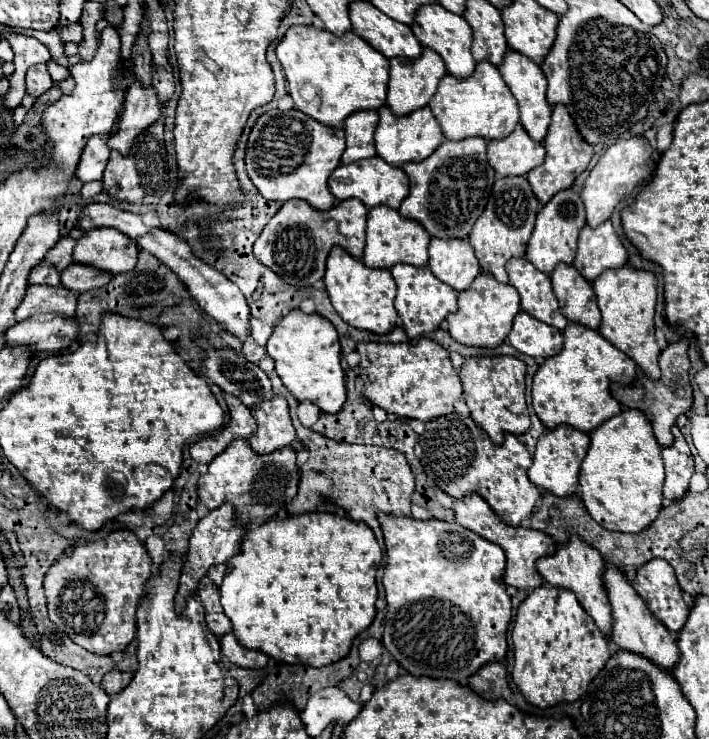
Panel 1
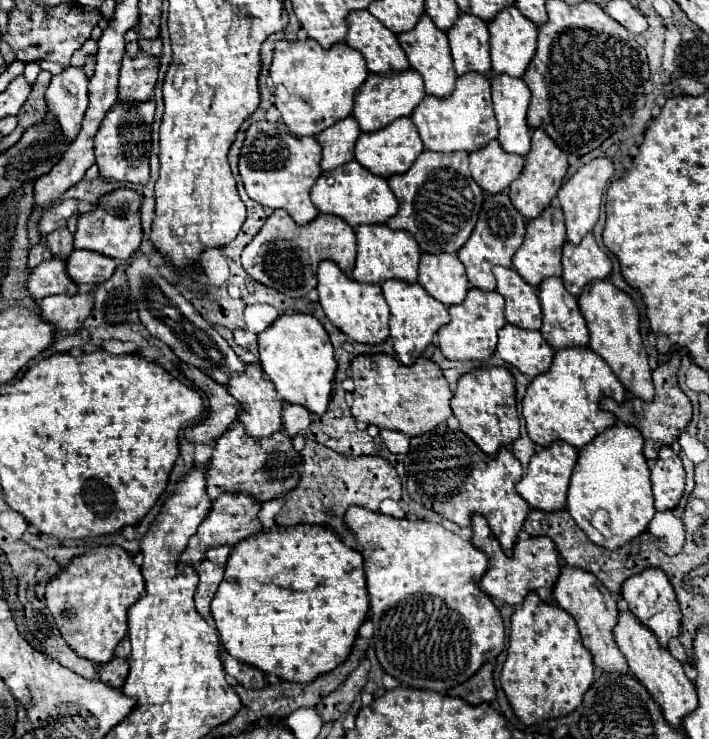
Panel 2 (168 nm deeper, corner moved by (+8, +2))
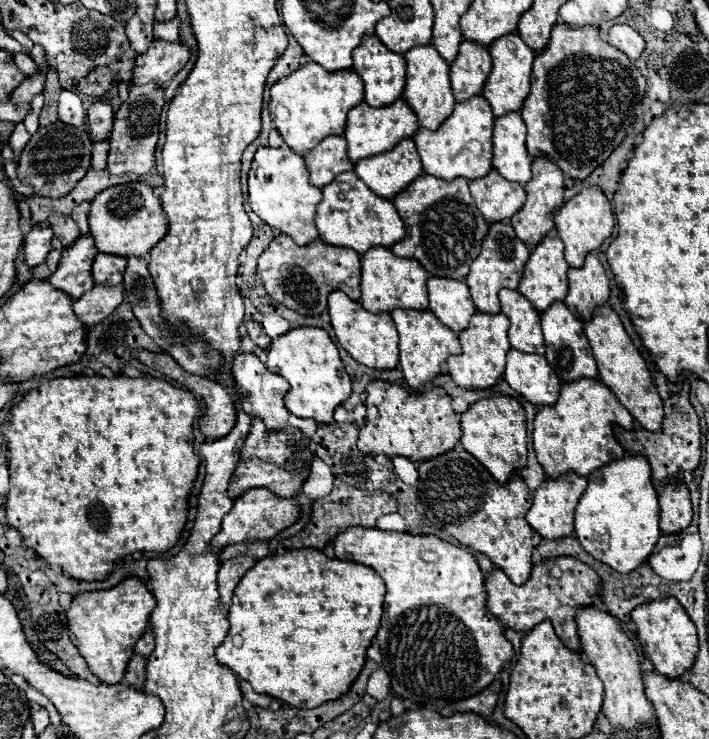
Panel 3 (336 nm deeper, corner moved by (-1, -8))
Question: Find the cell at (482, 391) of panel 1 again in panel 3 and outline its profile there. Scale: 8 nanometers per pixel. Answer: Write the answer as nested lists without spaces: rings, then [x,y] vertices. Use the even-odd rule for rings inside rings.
[[[493,396],[487,400],[479,400],[465,414],[461,414],[461,444],[463,448],[475,456],[499,482],[509,482],[519,470],[527,464],[527,428],[525,428],[525,410],[523,406],[509,396]]]

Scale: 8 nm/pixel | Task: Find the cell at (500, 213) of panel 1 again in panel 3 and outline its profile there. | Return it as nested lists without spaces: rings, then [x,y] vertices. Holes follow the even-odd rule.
[[[509,222],[507,224],[493,224],[489,228],[489,234],[483,240],[481,252],[473,260],[471,272],[465,278],[465,282],[469,286],[469,292],[471,292],[471,298],[473,298],[479,312],[497,314],[501,310],[499,308],[499,298],[497,298],[499,290],[501,288],[515,290],[519,286],[519,280],[523,276],[527,260],[529,260],[529,248],[527,248],[527,244],[519,242],[519,238],[515,236],[515,230],[511,228]]]

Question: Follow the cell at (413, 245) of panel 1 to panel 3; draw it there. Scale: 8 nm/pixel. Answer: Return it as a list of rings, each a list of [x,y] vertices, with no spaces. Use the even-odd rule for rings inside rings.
[[[371,248],[361,256],[361,306],[369,312],[393,312],[395,308],[427,310],[429,274],[417,260],[397,258],[389,248]]]

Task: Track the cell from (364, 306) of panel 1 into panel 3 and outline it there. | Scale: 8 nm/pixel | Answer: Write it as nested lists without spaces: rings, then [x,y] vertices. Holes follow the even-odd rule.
[[[331,292],[329,294],[329,316],[333,332],[339,344],[349,352],[349,356],[367,366],[377,370],[393,370],[399,362],[399,340],[397,330],[391,320],[391,314],[371,314],[359,302],[353,302],[345,292]]]

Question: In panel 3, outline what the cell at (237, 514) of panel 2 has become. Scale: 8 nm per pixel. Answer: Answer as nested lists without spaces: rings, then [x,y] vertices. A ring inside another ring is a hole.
[[[251,488],[239,498],[235,498],[231,512],[223,518],[223,528],[215,536],[213,546],[227,546],[227,544],[245,542],[245,540],[271,540],[281,530],[295,524],[299,520],[299,514],[301,514],[301,508],[295,498],[285,500],[285,498],[275,496],[267,488]]]

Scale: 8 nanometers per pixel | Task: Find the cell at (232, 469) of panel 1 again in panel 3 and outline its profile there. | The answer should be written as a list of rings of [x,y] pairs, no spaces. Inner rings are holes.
[[[253,418],[251,432],[241,448],[241,456],[243,456],[243,460],[239,462],[235,478],[229,486],[231,496],[239,496],[241,492],[247,492],[251,488],[265,486],[271,492],[275,492],[279,498],[295,498],[299,488],[303,486],[305,478],[309,476],[309,466],[313,462],[311,440],[303,432],[299,432],[295,428],[271,432],[265,428],[263,420],[259,420],[259,418]]]

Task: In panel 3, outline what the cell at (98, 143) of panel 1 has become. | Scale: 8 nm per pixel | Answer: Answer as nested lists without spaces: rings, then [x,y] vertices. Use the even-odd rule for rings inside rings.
[[[63,90],[61,98],[59,98],[59,120],[63,120],[65,124],[71,124],[71,126],[83,126],[85,116],[87,114],[85,114],[79,94]]]

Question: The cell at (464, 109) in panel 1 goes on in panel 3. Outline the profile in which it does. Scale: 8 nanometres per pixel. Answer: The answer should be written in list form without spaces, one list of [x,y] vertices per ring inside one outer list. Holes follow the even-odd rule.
[[[475,96],[463,104],[455,104],[453,114],[441,124],[435,132],[417,130],[415,144],[421,156],[423,172],[441,180],[467,178],[477,180],[483,178],[491,170],[491,152],[493,152],[493,112],[481,96]]]

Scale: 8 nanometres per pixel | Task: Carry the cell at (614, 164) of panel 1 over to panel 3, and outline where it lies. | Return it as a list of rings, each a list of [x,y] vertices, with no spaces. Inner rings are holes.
[[[595,186],[579,192],[569,202],[565,202],[563,208],[559,210],[559,214],[555,216],[555,230],[557,230],[557,236],[565,244],[565,260],[569,262],[569,266],[581,268],[585,256],[589,252],[595,252],[605,242],[605,238],[611,236],[613,226],[615,226],[615,220],[611,214],[609,200]]]

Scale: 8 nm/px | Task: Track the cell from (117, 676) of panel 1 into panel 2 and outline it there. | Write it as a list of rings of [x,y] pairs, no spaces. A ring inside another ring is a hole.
[[[112,658],[110,662],[106,662],[98,668],[98,678],[104,684],[112,686],[114,690],[122,688],[122,682],[126,680],[126,676],[128,676],[128,662],[122,658]]]

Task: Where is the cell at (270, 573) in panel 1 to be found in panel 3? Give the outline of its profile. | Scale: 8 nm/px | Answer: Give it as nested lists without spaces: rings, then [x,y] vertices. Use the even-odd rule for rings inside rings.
[[[289,550],[261,558],[235,588],[229,608],[231,630],[215,652],[217,662],[247,680],[257,694],[273,696],[295,708],[317,708],[341,698],[359,676],[367,660],[365,652],[381,624],[383,596],[385,584],[375,570],[357,562],[327,558],[321,550]],[[235,636],[243,640],[241,646],[235,646]]]

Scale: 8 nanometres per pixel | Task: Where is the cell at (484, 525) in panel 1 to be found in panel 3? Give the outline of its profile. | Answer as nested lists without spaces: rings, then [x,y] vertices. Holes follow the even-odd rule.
[[[559,556],[557,560],[545,560],[537,566],[533,566],[531,578],[523,586],[515,586],[499,568],[495,568],[491,574],[487,574],[487,608],[493,616],[501,620],[505,628],[511,628],[515,632],[531,632],[539,622],[551,620],[553,628],[563,640],[563,644],[573,650],[573,652],[583,652],[579,634],[577,634],[577,624],[575,624],[575,614],[585,608],[593,606],[593,598],[599,596],[601,590],[601,580],[595,570],[591,570],[587,564],[575,558]]]

